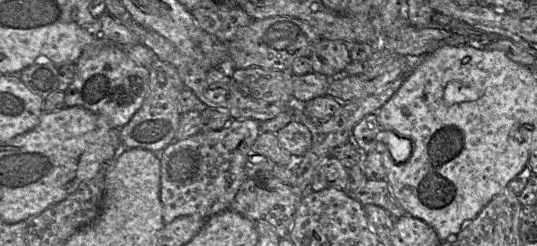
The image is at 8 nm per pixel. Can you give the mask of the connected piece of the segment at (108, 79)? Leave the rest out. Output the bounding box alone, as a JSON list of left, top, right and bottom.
[65,45,149,129]

